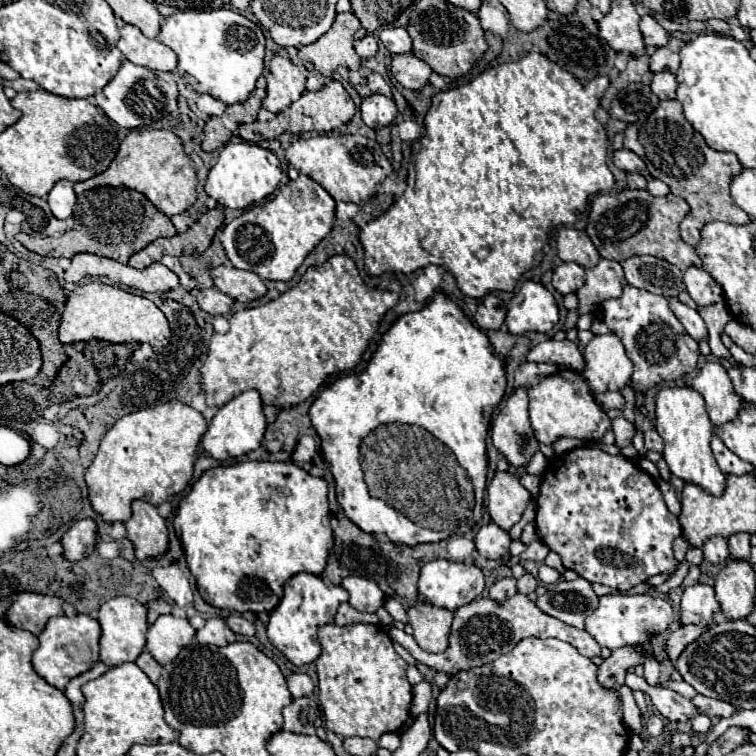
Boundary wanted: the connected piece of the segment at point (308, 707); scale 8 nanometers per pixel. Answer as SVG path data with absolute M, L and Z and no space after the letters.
M312 697L292 699L290 705L284 707L284 731L314 735L316 725L320 721L318 703Z

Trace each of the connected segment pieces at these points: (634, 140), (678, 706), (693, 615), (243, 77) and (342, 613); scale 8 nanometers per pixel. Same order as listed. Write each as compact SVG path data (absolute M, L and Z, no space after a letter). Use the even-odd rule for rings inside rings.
M678 99L660 101L644 125L630 125L624 135L624 147L642 157L650 175L664 181L676 197L686 199L690 205L690 215L680 223L682 239L688 245L698 247L702 225L710 221L726 221L732 225L750 223L750 217L730 197L730 181L744 167L734 153L720 153L706 145L704 137L686 121Z
M652 687L652 691L648 695L652 699L652 705L660 711L660 715L672 723L688 721L698 711L690 699L678 695L672 689L666 689L666 687Z
M696 583L684 589L682 603L680 603L680 623L710 625L718 611L720 611L720 605L710 585Z
M230 9L174 13L162 21L158 41L178 55L178 73L196 93L208 93L226 105L244 103L264 71L266 38L262 29Z
M342 603L338 607L334 623L336 625L350 625L350 623L372 623L372 625L378 625L380 619L378 619L376 613L362 613L362 611L354 609L350 603Z

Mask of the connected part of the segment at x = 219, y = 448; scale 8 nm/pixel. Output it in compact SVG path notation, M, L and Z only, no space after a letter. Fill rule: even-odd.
M256 389L244 391L242 395L234 397L232 401L228 401L226 405L222 405L218 409L218 413L214 415L208 431L202 437L202 449L206 453L210 453L218 461L224 461L226 457L246 455L248 451L258 449L258 445L262 443L266 425L268 423L266 423L266 415L264 415L264 405L262 405L260 393Z

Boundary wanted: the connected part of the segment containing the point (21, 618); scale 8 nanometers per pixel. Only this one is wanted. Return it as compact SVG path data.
M20 593L12 603L6 619L10 625L18 629L26 629L34 635L40 635L50 617L62 615L64 601L56 595L40 595L40 593Z

